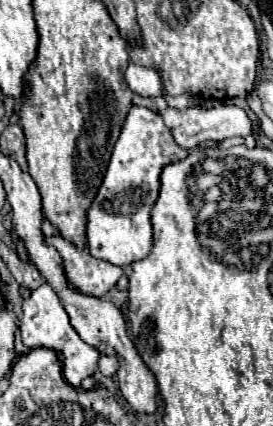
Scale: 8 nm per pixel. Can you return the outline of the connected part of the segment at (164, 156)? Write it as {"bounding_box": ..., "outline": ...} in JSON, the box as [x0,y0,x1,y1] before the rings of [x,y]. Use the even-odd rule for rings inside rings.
{"bounding_box":[87,107,187,267],"outline":[[[131,107],[121,135],[111,153],[103,185],[99,187],[87,211],[87,249],[95,259],[127,267],[151,251],[151,221],[149,213],[159,195],[159,173],[163,165],[187,157],[185,149],[175,145],[171,131],[165,127],[159,113],[145,107]]]}

